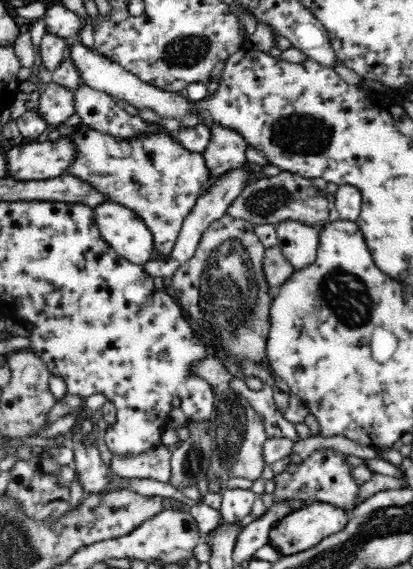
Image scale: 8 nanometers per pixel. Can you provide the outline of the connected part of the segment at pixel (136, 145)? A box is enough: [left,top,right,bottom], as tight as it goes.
[65,123,210,256]

